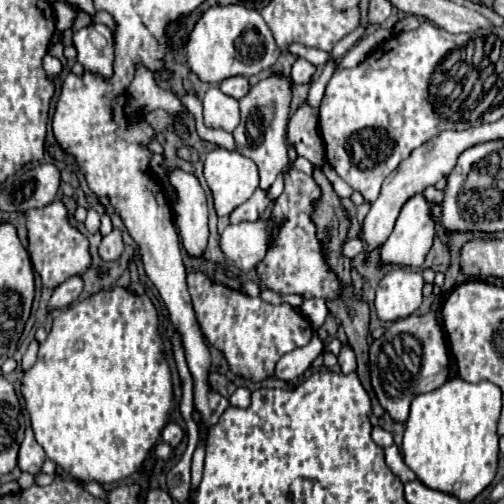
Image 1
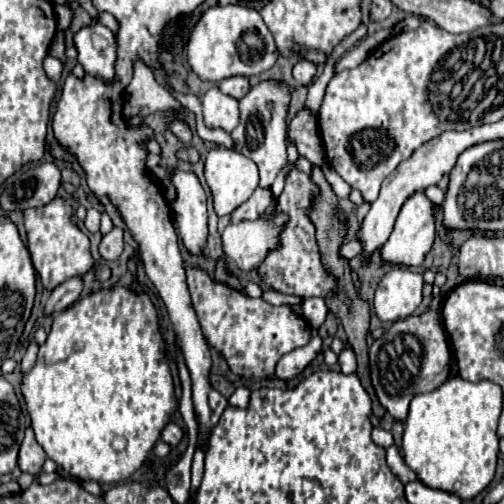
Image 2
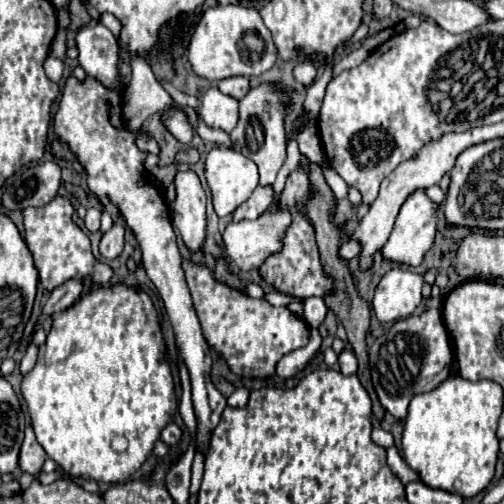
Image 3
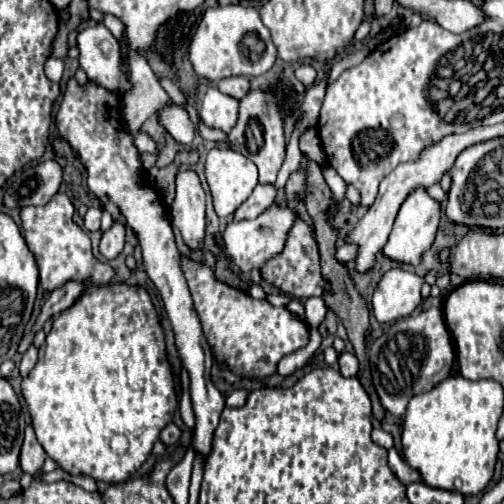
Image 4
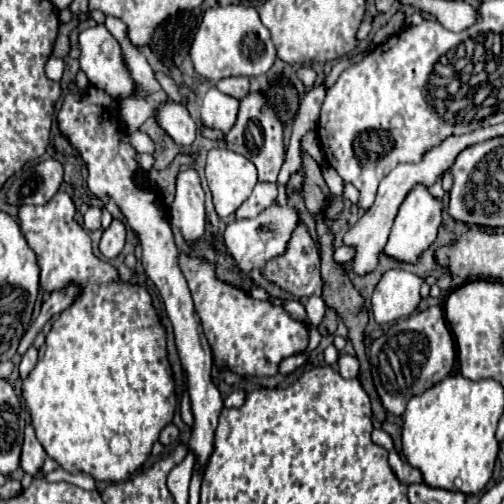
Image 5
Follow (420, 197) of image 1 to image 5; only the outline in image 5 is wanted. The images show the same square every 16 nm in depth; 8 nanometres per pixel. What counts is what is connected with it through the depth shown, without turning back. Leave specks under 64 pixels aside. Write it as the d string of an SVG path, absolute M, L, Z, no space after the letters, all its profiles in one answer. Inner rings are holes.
M416 184L408 196L404 198L398 214L396 214L396 220L394 220L394 226L392 226L392 232L390 232L390 240L384 248L384 252L396 260L402 260L402 262L416 262L418 256L430 248L430 244L436 240L436 234L438 234L438 228L442 224L442 210L444 210L446 202L440 200L440 198L434 198L428 190L428 186L424 184Z

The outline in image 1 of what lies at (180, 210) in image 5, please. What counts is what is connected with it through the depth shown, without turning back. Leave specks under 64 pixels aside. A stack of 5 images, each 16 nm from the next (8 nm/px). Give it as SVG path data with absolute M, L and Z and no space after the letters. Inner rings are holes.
M178 168L168 174L168 180L178 194L176 202L172 204L172 216L184 248L190 256L202 256L208 242L208 214L204 190L194 174L182 172Z

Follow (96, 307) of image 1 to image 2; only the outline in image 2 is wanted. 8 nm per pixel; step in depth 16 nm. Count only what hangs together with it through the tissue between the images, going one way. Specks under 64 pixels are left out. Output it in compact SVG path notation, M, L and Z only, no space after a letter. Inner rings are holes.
M112 286L108 290L96 290L62 310L54 318L46 342L40 346L36 366L22 380L22 396L38 444L66 474L106 484L130 478L146 462L162 428L176 410L164 338L148 294L126 286Z

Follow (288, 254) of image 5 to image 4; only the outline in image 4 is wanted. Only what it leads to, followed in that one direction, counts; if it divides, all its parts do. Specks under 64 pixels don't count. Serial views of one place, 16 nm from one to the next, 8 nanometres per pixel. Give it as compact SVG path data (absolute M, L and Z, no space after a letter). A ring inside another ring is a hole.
M298 218L296 224L294 224L294 228L290 230L290 236L288 236L288 240L286 240L284 252L278 254L278 256L274 256L274 258L270 258L270 260L264 264L262 276L264 276L270 284L278 286L282 292L292 294L292 296L298 298L298 300L300 300L300 298L310 298L310 296L322 296L322 292L324 292L324 288L326 288L328 284L326 284L326 280L322 278L322 272L320 272L318 246L316 246L316 242L314 242L314 236L312 236L308 224L306 224L302 218Z

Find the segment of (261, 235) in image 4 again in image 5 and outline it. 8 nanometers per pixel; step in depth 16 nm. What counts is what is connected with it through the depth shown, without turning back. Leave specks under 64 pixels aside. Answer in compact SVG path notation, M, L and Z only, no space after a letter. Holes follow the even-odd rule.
M274 202L272 206L264 208L256 218L230 222L224 232L224 244L228 252L234 256L234 260L238 262L242 272L248 274L250 270L262 270L268 260L274 260L286 252L290 236L298 226L298 222L302 222L302 214L292 204Z

